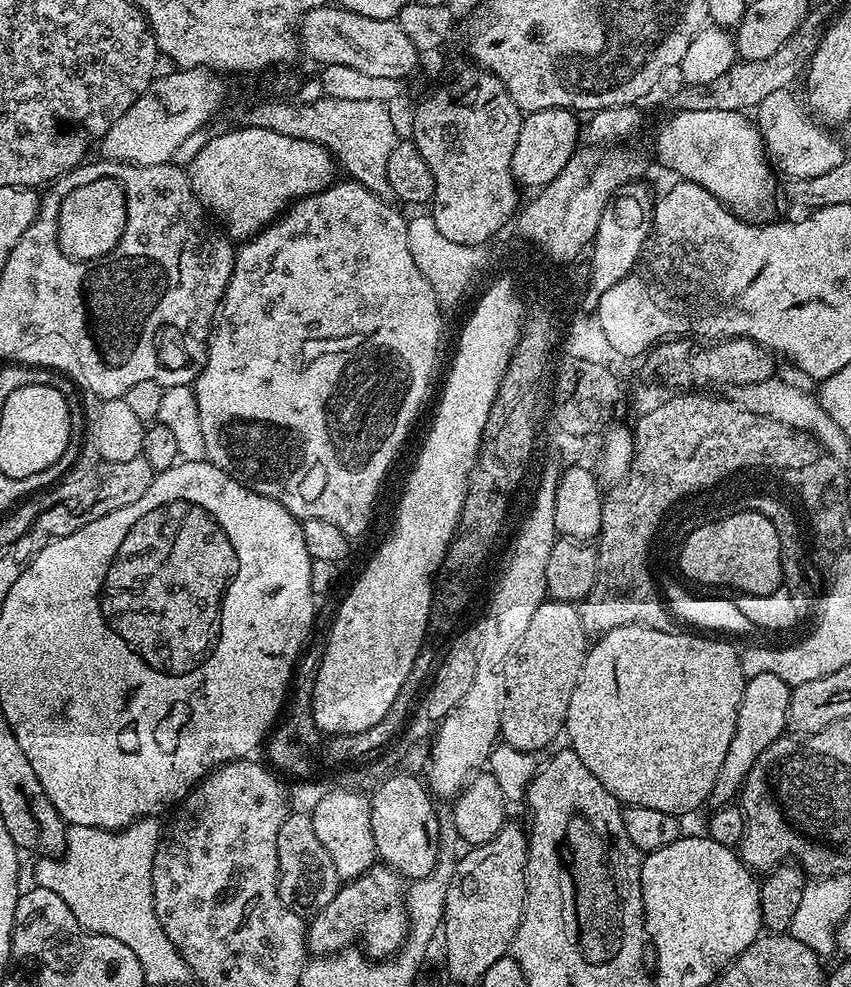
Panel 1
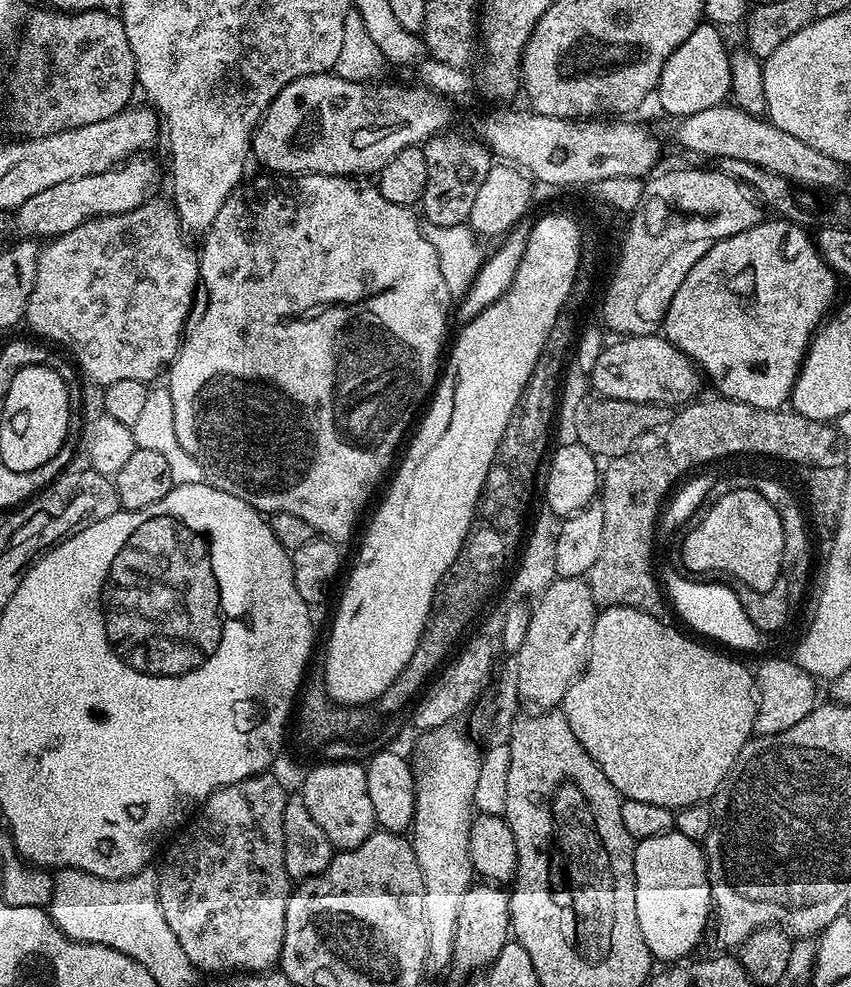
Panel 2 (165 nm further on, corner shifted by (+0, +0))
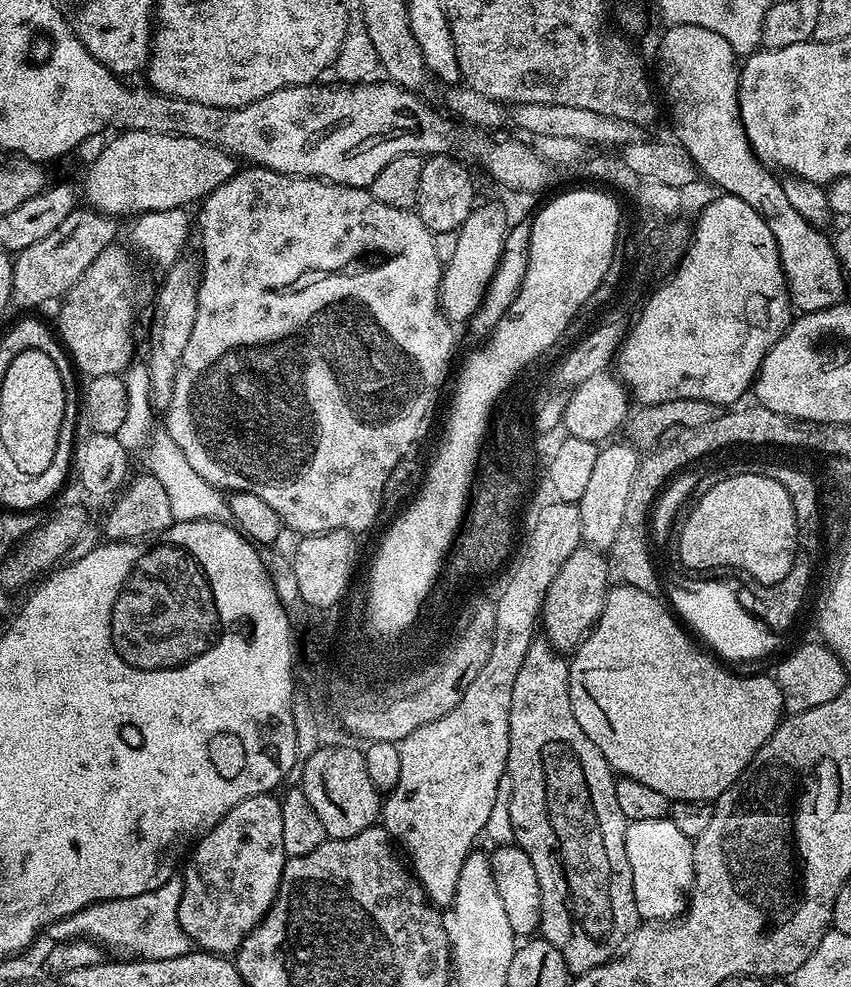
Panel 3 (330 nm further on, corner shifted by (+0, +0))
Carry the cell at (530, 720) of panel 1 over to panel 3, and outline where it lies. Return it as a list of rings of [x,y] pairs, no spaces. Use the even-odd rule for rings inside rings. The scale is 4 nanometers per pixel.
[[[581,546],[562,562],[558,574],[554,574],[554,582],[550,582],[546,590],[542,605],[542,632],[544,628],[543,635],[557,652],[571,654],[579,648],[602,614],[609,587],[608,561],[603,551]]]

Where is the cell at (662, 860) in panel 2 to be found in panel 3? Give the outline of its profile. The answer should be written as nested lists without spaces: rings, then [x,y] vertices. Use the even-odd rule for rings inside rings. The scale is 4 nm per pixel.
[[[667,820],[629,823],[626,830],[626,858],[634,878],[634,902],[644,922],[671,922],[685,915],[694,882],[693,841]]]

